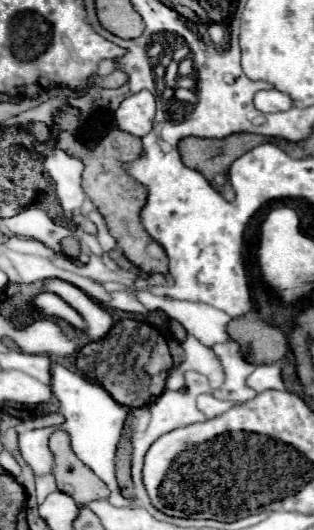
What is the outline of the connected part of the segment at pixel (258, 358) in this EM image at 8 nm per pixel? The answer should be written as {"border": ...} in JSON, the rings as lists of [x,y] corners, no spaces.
{"border":[[[250,312],[244,318],[234,318],[228,324],[228,334],[236,342],[240,342],[240,346],[244,346],[242,350],[252,356],[248,360],[254,364],[278,362],[280,358],[284,358],[288,348],[282,332],[262,322],[256,312]]]}

